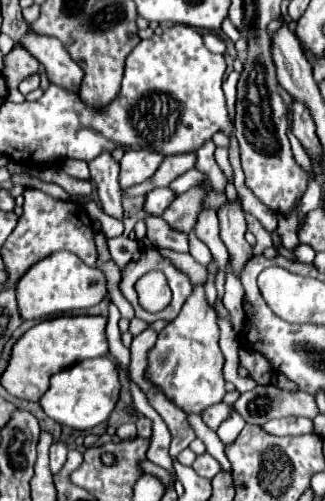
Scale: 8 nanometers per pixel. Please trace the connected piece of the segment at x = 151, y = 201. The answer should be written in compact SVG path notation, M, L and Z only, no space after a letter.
M158 188L152 190L150 194L146 194L146 202L144 202L144 212L148 216L162 216L164 210L172 204L174 200L174 192L170 188Z

